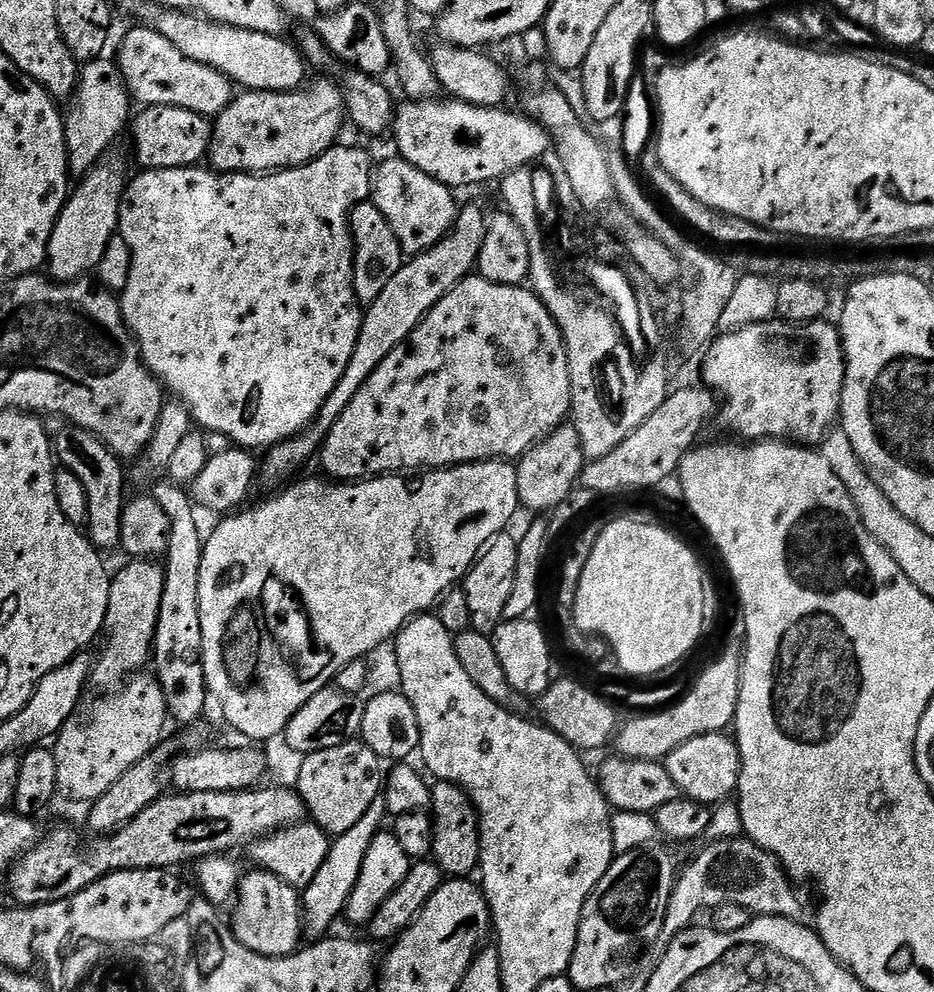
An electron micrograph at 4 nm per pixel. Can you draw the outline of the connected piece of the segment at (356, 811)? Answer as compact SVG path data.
M359 739L348 740L338 746L330 746L326 750L309 752L302 762L301 774L295 786L299 792L304 811L311 823L335 838L346 834L350 826L354 826L370 810L370 806L382 792L382 761L370 746Z

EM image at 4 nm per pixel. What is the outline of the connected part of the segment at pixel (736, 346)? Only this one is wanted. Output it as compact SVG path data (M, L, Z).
M773 318L736 332L717 335L709 344L702 363L703 383L721 397L728 396L718 416L736 435L733 437L744 442L779 440L800 446L816 446L823 441L837 423L844 385L844 344L840 341L839 327L828 323L827 319L822 319L812 324L790 324Z

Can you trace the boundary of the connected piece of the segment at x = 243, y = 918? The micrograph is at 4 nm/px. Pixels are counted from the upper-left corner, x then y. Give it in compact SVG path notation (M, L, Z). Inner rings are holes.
M252 870L241 879L231 909L230 927L242 946L264 956L289 956L301 947L304 936L302 896L273 872Z

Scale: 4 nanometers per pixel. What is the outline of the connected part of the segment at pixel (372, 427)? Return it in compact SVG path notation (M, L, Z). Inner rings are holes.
M479 274L465 278L461 284L454 286L438 306L434 306L424 316L423 320L408 339L400 344L391 354L366 378L366 386L354 394L350 406L342 410L342 418L334 422L330 434L324 439L318 453L318 461L324 467L323 475L336 482L355 482L365 478L375 478L385 474L400 474L403 468L412 470L435 470L437 468L451 468L453 464L475 464L477 460L506 460L519 461L524 453L544 439L553 428L560 427L569 419L572 411L570 402L570 366L564 345L564 335L556 325L556 319L549 314L531 287L519 284L495 284Z

